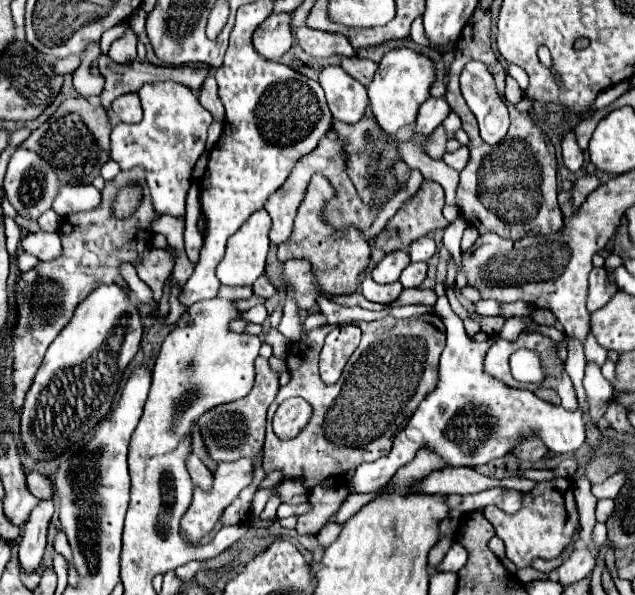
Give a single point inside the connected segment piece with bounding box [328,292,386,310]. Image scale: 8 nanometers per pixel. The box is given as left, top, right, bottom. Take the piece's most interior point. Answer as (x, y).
(357, 299)

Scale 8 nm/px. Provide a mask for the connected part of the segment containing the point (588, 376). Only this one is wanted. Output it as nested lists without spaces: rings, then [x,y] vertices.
[[[587,362],[583,386],[585,390],[588,390],[589,414],[594,422],[598,422],[598,418],[604,416],[608,402],[614,396],[612,384],[602,376],[598,364]]]

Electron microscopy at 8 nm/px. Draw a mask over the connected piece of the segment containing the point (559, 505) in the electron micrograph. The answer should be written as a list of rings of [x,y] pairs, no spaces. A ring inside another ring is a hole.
[[[556,480],[550,482],[540,482],[534,490],[524,494],[524,504],[522,510],[516,514],[504,514],[496,506],[486,506],[484,508],[486,520],[494,526],[496,536],[504,542],[506,546],[506,558],[516,564],[516,568],[526,568],[532,566],[536,558],[558,558],[560,552],[568,546],[570,538],[578,530],[578,514],[574,522],[572,514],[572,524],[568,524],[568,512],[564,506],[564,494],[556,490]]]

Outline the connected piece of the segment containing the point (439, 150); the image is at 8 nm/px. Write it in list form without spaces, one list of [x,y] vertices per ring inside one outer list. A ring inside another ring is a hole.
[[[438,126],[438,128],[434,130],[434,134],[428,136],[428,142],[424,144],[424,152],[426,152],[430,158],[440,160],[442,154],[446,152],[446,140],[448,140],[448,138],[446,138],[444,126]]]

